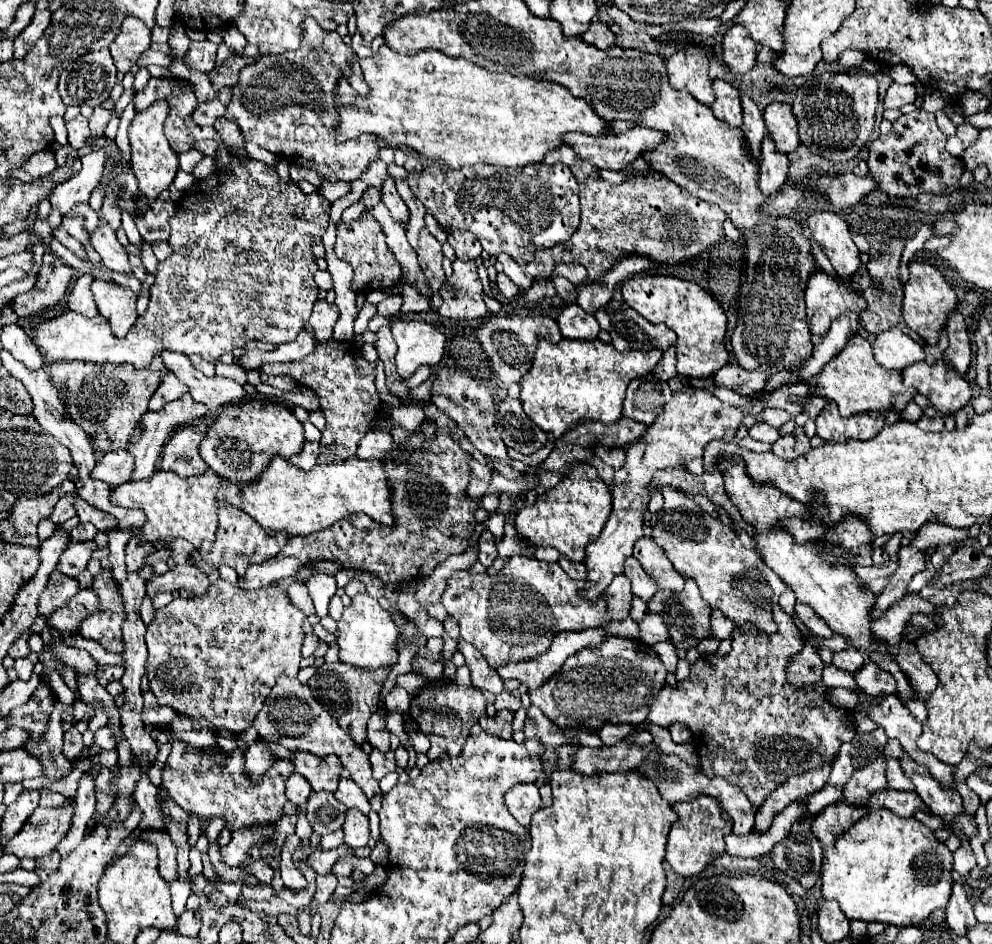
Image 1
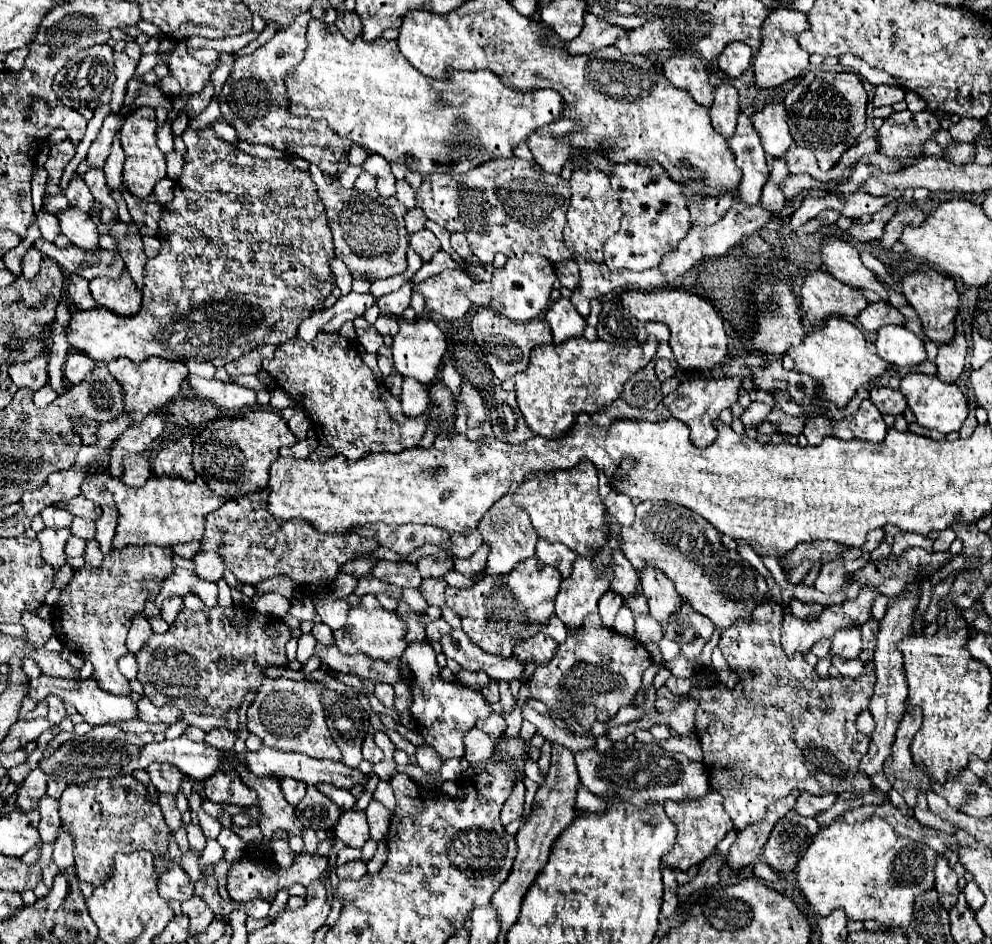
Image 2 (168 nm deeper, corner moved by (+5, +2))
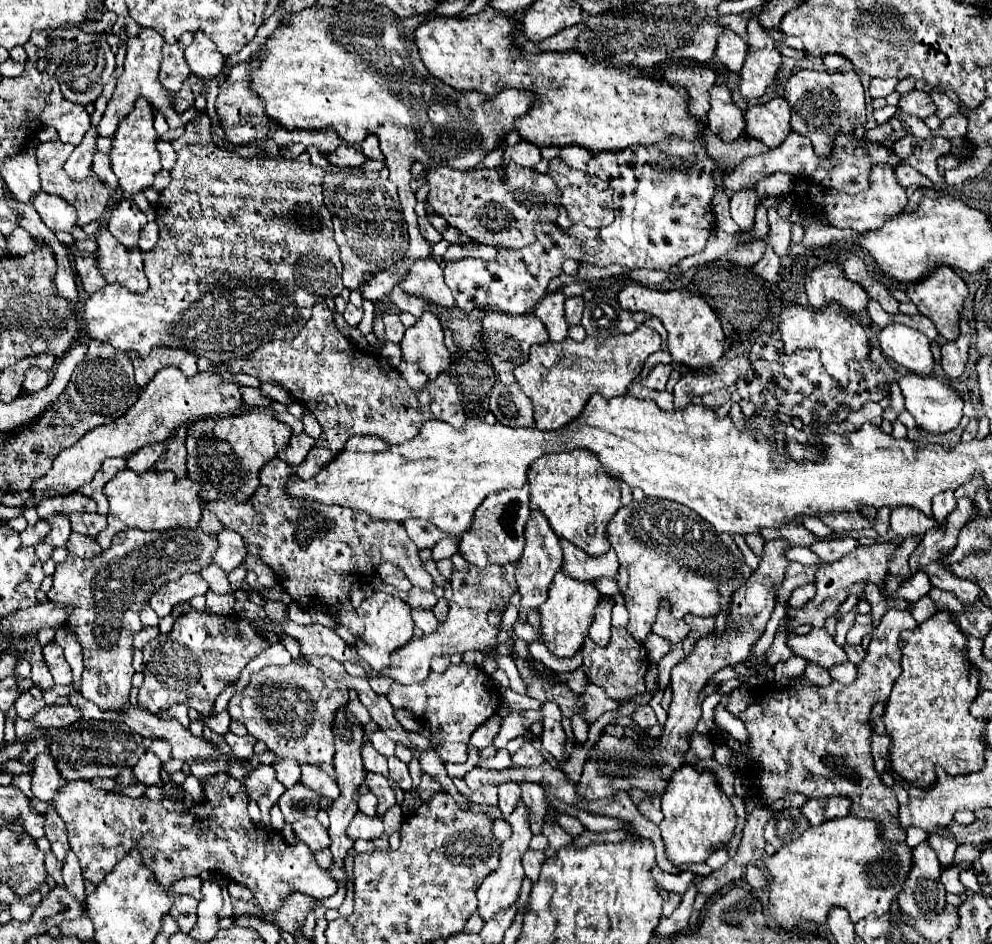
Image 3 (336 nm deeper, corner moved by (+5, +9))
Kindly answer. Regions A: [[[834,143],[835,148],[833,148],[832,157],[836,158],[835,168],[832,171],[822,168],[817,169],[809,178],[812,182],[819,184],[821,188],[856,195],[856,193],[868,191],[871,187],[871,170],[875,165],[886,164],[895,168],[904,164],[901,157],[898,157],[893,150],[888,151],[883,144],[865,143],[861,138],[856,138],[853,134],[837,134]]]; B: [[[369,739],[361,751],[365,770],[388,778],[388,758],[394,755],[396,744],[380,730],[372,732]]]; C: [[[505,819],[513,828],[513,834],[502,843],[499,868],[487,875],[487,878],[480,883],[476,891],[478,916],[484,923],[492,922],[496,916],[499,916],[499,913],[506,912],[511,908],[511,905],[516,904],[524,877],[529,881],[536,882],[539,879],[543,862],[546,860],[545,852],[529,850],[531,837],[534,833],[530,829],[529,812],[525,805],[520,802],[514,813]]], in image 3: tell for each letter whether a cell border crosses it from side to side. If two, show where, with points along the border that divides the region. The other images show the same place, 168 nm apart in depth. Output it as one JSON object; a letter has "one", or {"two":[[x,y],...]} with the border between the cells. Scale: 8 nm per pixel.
{"A":"one","B":{"two":[[370,740],[382,754],[388,757]]},"C":{"two":[[528,850],[521,858],[524,876]]}}

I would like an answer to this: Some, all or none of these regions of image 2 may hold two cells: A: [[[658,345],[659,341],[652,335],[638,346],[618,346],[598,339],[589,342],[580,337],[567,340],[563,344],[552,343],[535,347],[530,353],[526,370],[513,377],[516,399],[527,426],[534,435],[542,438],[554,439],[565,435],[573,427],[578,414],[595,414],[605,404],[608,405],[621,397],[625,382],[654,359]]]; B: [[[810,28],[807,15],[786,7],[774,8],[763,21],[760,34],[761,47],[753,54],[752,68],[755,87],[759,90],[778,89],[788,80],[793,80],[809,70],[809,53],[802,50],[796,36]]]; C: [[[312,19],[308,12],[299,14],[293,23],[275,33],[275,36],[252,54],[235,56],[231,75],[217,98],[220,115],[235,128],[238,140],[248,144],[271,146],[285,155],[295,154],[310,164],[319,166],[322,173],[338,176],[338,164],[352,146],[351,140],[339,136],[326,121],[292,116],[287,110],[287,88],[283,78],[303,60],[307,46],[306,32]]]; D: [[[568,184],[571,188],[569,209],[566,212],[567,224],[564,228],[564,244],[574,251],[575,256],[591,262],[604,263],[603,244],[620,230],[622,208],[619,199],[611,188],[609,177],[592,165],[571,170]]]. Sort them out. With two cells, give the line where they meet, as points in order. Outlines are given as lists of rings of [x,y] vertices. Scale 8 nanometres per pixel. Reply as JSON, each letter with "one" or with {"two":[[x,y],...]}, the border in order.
{"A":"one","B":"one","C":"one","D":"one"}

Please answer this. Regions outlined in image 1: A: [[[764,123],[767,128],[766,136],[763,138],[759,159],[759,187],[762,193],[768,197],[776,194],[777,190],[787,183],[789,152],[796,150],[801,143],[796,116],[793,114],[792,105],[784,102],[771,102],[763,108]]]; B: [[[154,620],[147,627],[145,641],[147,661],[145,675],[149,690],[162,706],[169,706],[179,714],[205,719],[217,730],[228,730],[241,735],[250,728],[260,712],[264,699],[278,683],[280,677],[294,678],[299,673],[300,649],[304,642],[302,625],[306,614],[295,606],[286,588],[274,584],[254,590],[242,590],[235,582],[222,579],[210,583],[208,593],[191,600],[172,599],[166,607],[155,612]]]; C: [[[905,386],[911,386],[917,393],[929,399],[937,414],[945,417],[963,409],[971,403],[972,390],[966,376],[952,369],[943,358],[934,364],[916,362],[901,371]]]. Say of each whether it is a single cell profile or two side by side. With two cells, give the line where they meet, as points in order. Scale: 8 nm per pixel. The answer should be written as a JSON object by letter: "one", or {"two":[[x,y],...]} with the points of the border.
{"A":{"two":[[767,133],[774,146],[786,155]]},"B":"one","C":"one"}

